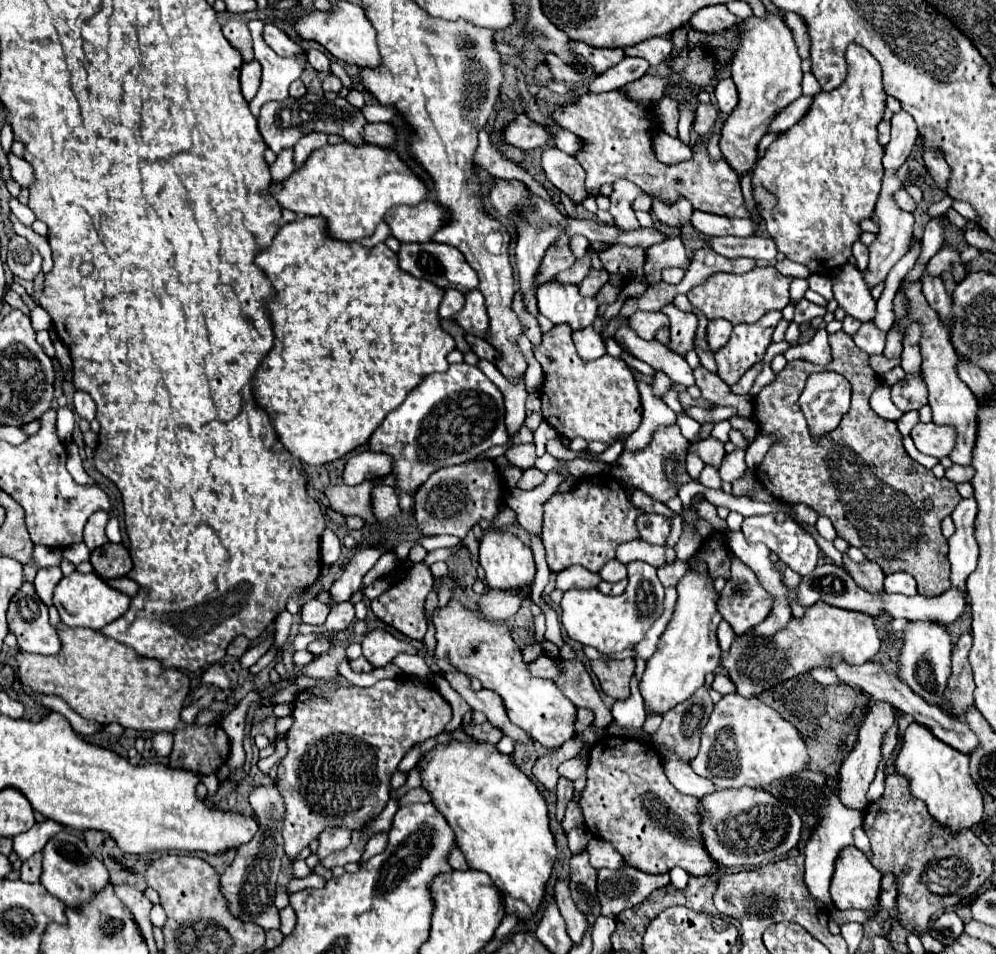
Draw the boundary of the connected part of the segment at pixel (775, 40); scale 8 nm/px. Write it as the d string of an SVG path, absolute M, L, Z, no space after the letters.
M769 14L767 20L755 16L743 20L741 46L731 62L731 78L737 86L739 102L721 128L721 152L739 178L753 170L757 162L759 140L767 134L773 118L801 96L801 58L797 54L791 30L781 14Z

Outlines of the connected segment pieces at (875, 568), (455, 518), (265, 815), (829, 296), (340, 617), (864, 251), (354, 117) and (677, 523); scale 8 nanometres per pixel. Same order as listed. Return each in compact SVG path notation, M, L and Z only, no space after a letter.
M843 554L843 566L851 574L851 578L861 588L865 588L867 592L873 592L873 594L883 592L883 578L885 578L885 574L883 574L883 570L881 570L881 566L877 562L865 560L865 562L857 564L847 554Z
M477 460L465 462L451 468L441 468L415 494L415 518L419 528L427 536L439 534L453 534L457 538L465 538L469 528L479 522L491 522L499 512L499 498L501 498L501 478L499 470L491 460Z
M277 784L257 786L249 794L249 802L255 812L259 832L251 838L251 842L237 848L237 856L233 864L219 876L219 886L221 886L219 890L227 900L227 910L231 910L231 914L243 918L243 922L255 922L257 926L271 930L271 928L279 928L279 912L273 900L275 900L275 882L283 858L281 830L283 830L285 802Z
M811 274L807 276L809 282L809 290L821 294L825 300L833 300L833 292L831 292L831 280L827 276L819 276L819 274Z
M341 602L339 606L331 608L327 622L323 626L315 626L319 628L317 632L339 632L349 628L349 624L355 620L355 608L351 602Z
M861 242L853 244L853 258L855 258L855 266L865 274L869 263L869 251L867 246L863 246Z
M305 94L303 98L287 98L281 102L267 102L259 114L259 134L263 136L263 142L267 148L271 148L275 154L279 154L283 148L295 146L297 140L309 132L327 132L343 136L349 144L361 146L363 138L363 126L367 120L363 118L361 110L351 106L345 98L335 98L333 102L327 102L323 96L317 94Z
M673 516L673 522L671 522L671 534L669 534L669 538L667 538L667 546L673 548L673 546L677 544L679 536L681 536L681 524L683 524L681 516Z

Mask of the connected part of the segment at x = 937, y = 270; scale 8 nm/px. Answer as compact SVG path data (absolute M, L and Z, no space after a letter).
M945 246L927 262L927 274L941 276L943 272L953 272L956 283L961 282L967 274L966 270L963 270L961 256L955 250L945 248Z

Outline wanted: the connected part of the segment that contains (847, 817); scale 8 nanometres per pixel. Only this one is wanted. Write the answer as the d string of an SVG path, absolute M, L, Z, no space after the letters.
M833 790L831 796L829 796L827 806L821 812L819 822L813 826L813 830L809 834L809 840L807 840L807 846L805 846L805 884L811 892L811 896L821 900L825 906L831 904L829 884L831 884L831 876L833 876L833 870L835 870L835 860L839 856L839 850L853 844L851 832L857 826L861 826L861 822L863 822L863 814L859 810L849 810L849 808L841 806L841 802L839 802L839 798Z

